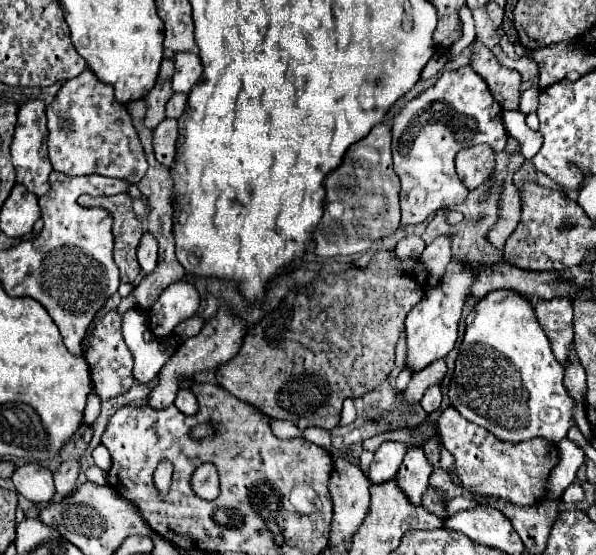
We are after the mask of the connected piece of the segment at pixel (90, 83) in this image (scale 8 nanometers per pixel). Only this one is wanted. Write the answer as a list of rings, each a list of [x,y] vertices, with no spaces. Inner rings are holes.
[[[85,69],[81,75],[65,81],[55,95],[53,103],[47,105],[47,147],[49,147],[49,159],[55,171],[67,173],[67,175],[105,175],[105,177],[119,177],[127,179],[129,183],[137,183],[145,171],[147,161],[143,155],[143,147],[139,143],[137,131],[129,121],[129,113],[125,105],[117,103],[113,97],[113,87],[99,81],[91,69]]]

